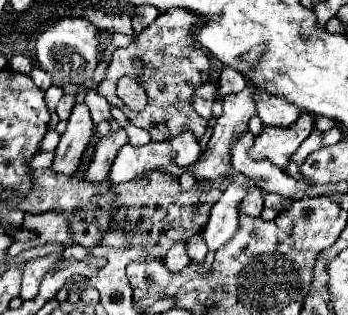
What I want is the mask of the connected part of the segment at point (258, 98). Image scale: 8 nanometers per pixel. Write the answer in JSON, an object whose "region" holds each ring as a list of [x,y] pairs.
{"region":[[[264,87],[254,89],[252,101],[256,105],[256,115],[262,119],[262,123],[272,127],[292,125],[298,119],[298,113],[302,113],[302,109],[294,109],[294,105],[286,105],[286,101],[274,97]]]}

